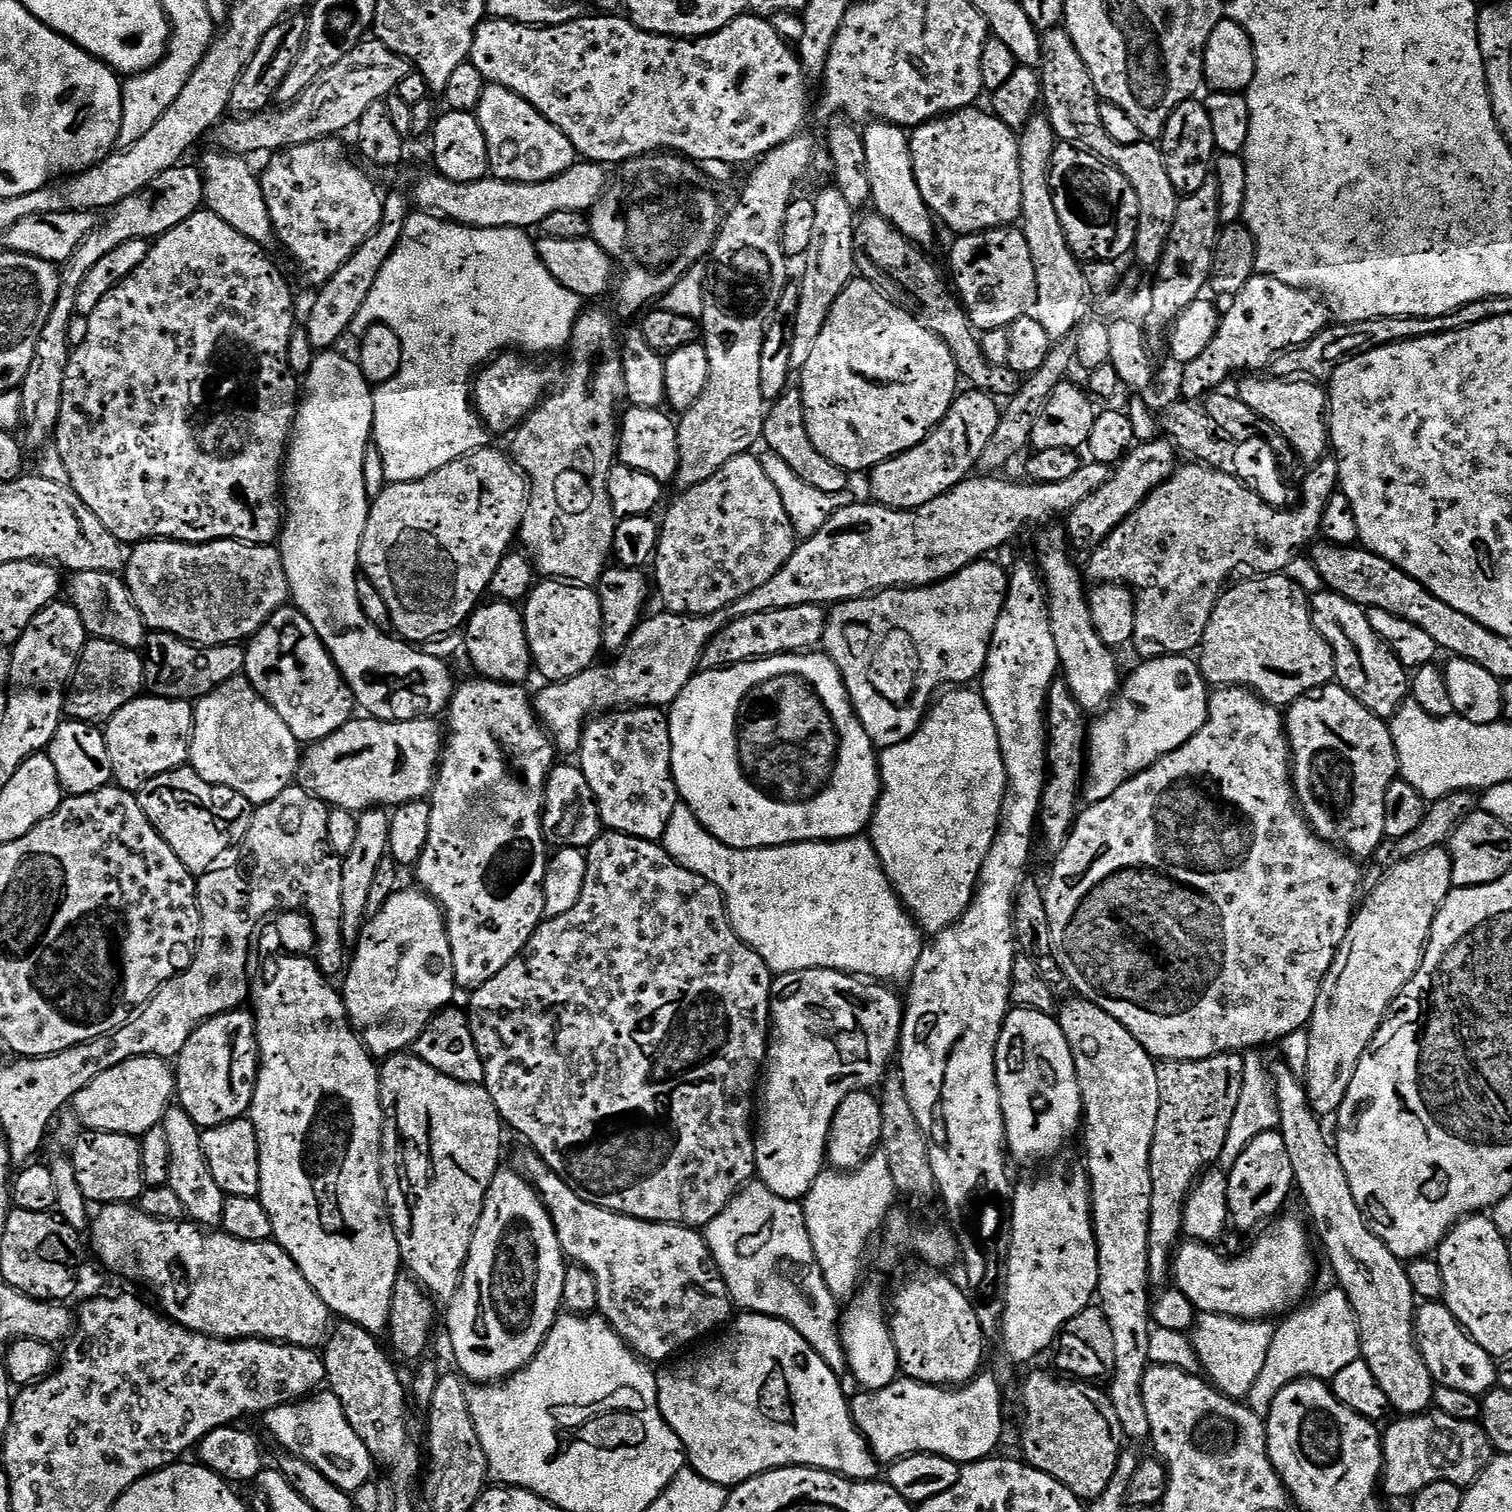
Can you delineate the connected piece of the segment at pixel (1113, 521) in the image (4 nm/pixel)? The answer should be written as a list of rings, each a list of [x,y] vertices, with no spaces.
[[[1168,438],[1137,443],[1115,465],[1111,478],[1094,494],[1090,494],[1086,502],[1078,502],[1076,509],[1068,513],[1066,540],[1071,551],[1084,551],[1084,554],[1088,554],[1095,550],[1121,522],[1130,518],[1134,510],[1138,510],[1138,506],[1142,506],[1142,502],[1155,488],[1162,486],[1172,477],[1178,467],[1176,456],[1178,457],[1178,449]]]

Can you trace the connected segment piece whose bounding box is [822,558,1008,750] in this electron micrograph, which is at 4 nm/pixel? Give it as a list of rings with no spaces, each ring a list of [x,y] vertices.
[[[992,558],[975,560],[973,564],[967,564],[961,572],[955,572],[953,576],[948,576],[938,584],[929,584],[922,588],[887,588],[884,592],[863,596],[857,600],[841,600],[839,604],[828,612],[828,625],[824,631],[824,643],[822,645],[823,651],[834,662],[834,666],[838,666],[838,670],[844,679],[848,696],[852,699],[854,710],[858,714],[866,734],[877,749],[893,748],[912,737],[919,730],[921,722],[924,721],[934,697],[945,686],[971,685],[983,673],[988,651],[990,650],[990,642],[994,634],[994,626],[998,622],[998,614],[1002,610],[1004,599],[1006,598],[1006,590],[1008,589],[1008,572],[1005,569],[1000,569],[994,561],[995,559]]]

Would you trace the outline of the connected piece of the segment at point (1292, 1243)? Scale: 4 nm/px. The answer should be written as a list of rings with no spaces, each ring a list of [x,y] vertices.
[[[1292,1216],[1282,1219],[1277,1219],[1268,1229],[1273,1228],[1245,1256],[1232,1256],[1229,1260],[1219,1256],[1211,1243],[1181,1243],[1174,1257],[1174,1287],[1190,1298],[1200,1314],[1263,1321],[1272,1318],[1268,1316],[1283,1317],[1311,1290],[1316,1260],[1303,1222]]]

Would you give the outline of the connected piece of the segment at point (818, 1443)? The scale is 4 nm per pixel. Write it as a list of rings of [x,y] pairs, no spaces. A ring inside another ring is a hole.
[[[745,1311],[727,1325],[724,1334],[725,1336],[721,1340],[714,1341],[705,1352],[700,1352],[697,1356],[690,1357],[689,1360],[677,1359],[656,1372],[656,1393],[658,1394],[660,1413],[670,1426],[670,1430],[674,1430],[674,1434],[678,1434],[684,1447],[687,1463],[695,1472],[702,1474],[702,1478],[706,1478],[710,1482],[718,1482],[726,1489],[744,1484],[750,1478],[761,1476],[763,1472],[769,1472],[775,1468],[797,1466],[820,1468],[823,1472],[835,1472],[846,1477],[847,1480],[875,1480],[881,1475],[881,1465],[868,1449],[864,1435],[856,1428],[849,1397],[847,1395],[844,1397],[844,1392],[840,1389],[841,1377],[834,1370],[830,1370],[830,1366],[826,1366],[826,1362],[822,1362],[819,1354],[808,1345],[806,1338],[802,1338],[802,1334],[798,1334],[798,1330],[794,1330],[794,1326],[773,1316],[763,1316],[761,1312]]]

